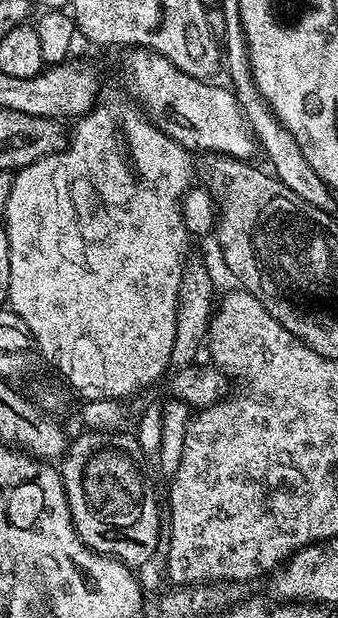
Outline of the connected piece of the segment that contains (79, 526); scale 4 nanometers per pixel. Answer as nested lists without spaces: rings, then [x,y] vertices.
[[[82,431],[75,441],[73,438],[69,442],[68,452],[60,463],[60,472],[70,514],[82,542],[106,557],[115,557],[120,563],[139,567],[148,564],[158,549],[158,497],[146,474],[148,460],[137,436],[133,432],[126,432]]]

